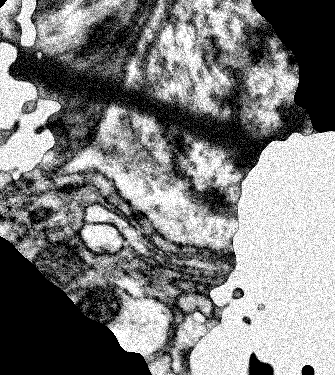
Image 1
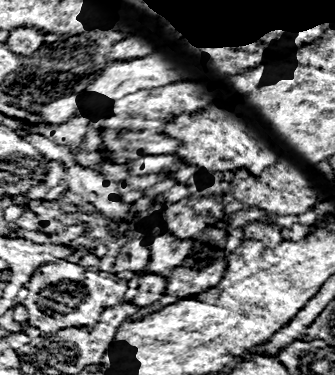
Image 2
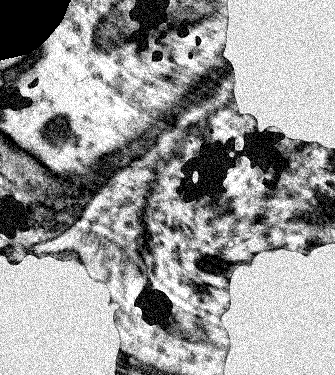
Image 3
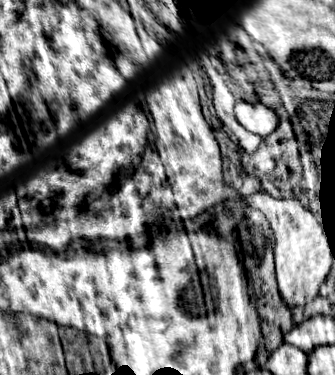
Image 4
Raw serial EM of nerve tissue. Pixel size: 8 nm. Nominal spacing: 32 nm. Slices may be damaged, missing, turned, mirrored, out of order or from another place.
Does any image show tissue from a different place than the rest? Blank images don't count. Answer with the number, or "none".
2

